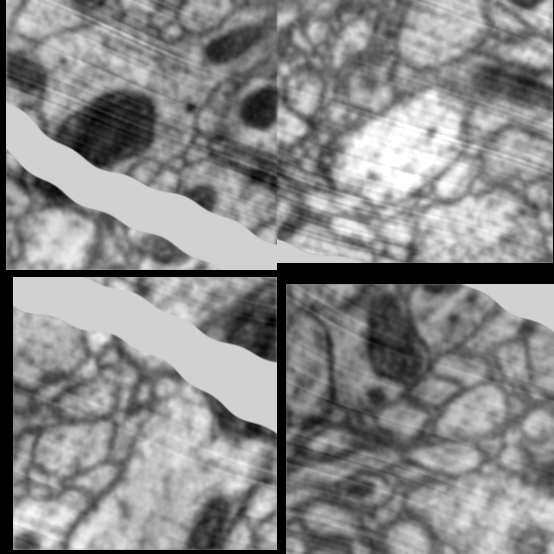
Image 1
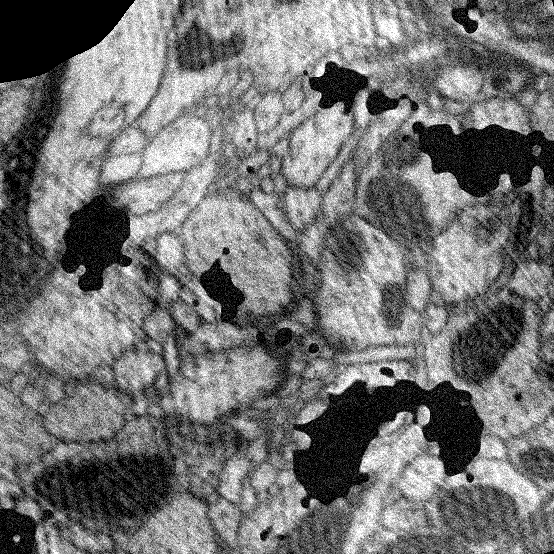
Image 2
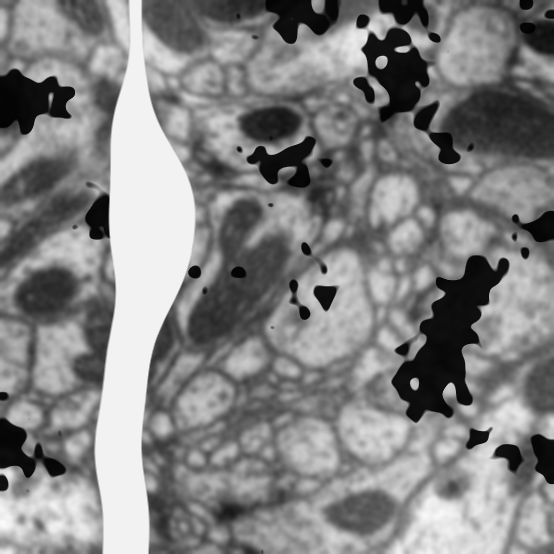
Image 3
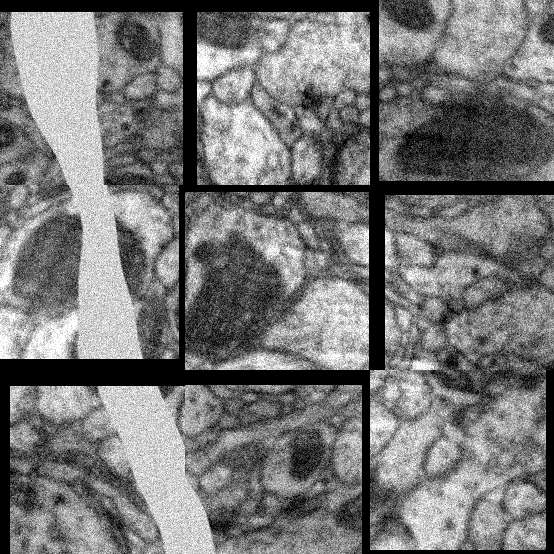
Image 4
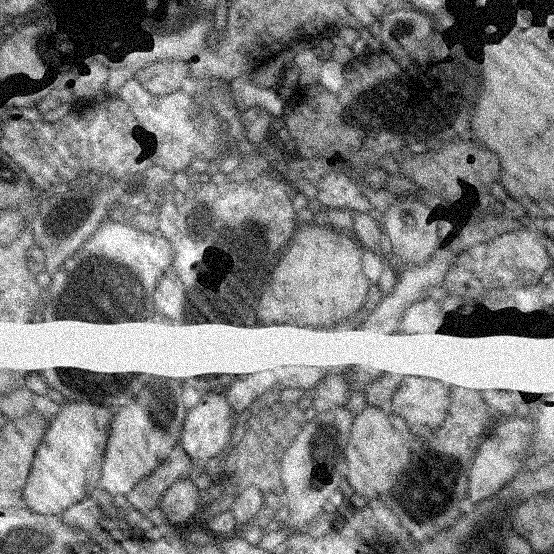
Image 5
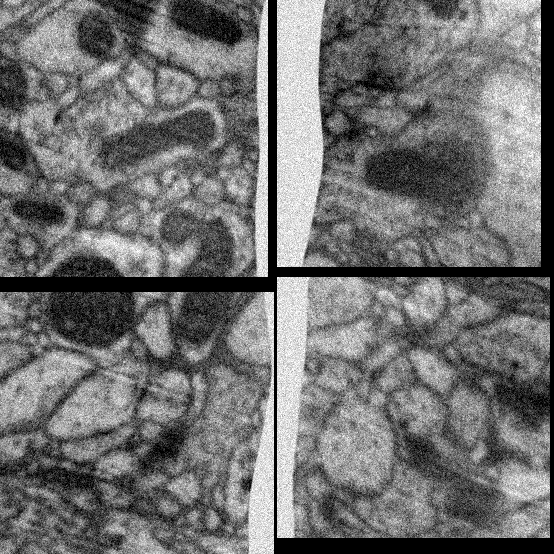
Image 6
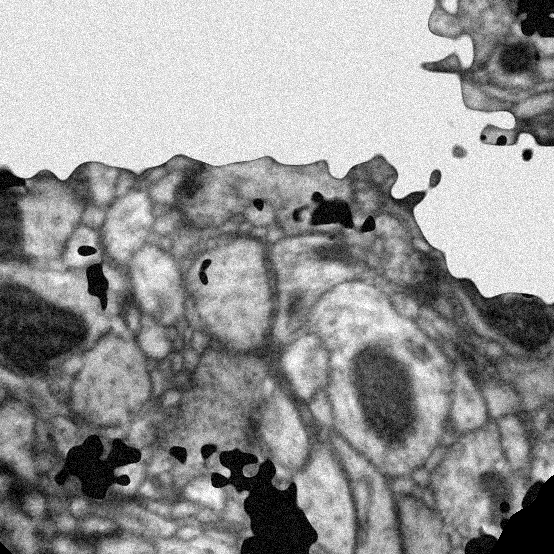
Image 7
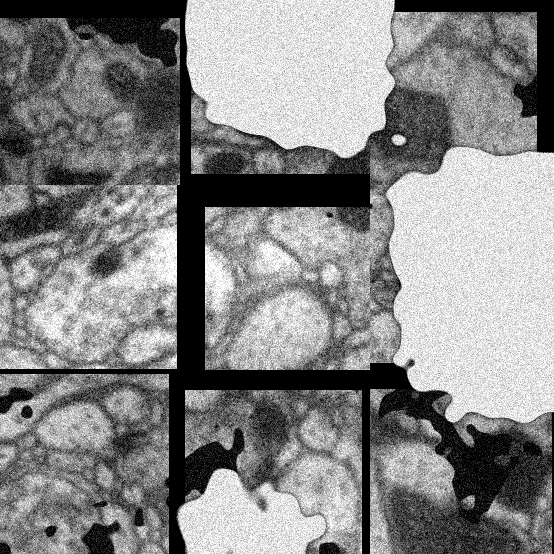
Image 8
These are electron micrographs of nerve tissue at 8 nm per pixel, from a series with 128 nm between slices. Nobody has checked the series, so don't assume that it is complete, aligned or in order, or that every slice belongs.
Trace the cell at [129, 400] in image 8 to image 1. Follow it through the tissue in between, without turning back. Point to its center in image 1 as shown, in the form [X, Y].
[474, 413]

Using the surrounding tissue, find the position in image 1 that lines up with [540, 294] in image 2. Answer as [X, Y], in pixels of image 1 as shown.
[10, 196]

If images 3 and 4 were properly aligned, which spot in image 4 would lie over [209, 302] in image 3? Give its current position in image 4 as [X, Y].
[194, 306]

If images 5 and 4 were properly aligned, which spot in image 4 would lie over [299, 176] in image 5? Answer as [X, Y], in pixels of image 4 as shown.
[322, 233]

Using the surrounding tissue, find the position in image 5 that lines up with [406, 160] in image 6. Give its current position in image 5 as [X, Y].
[371, 104]

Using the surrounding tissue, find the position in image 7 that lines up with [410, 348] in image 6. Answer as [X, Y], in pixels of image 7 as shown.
[124, 250]

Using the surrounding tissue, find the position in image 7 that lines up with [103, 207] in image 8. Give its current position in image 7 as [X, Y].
[444, 320]

